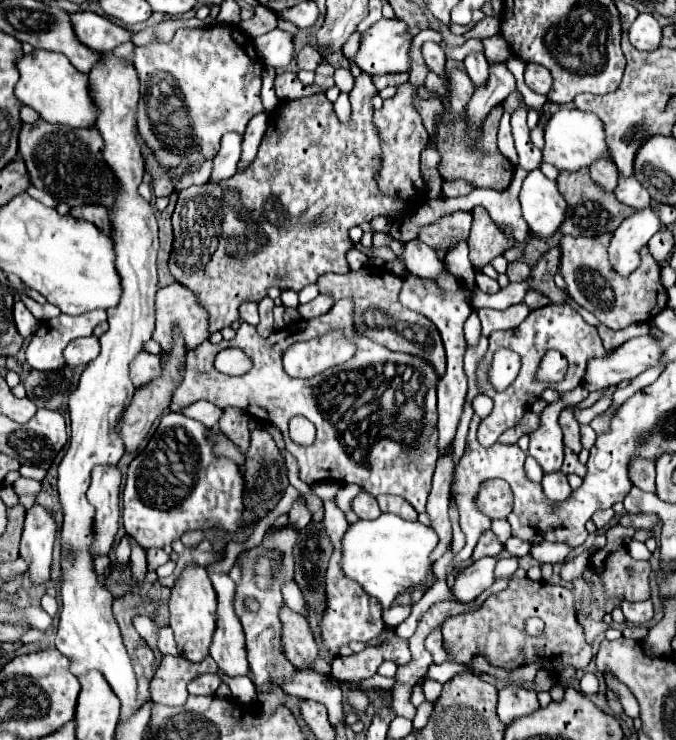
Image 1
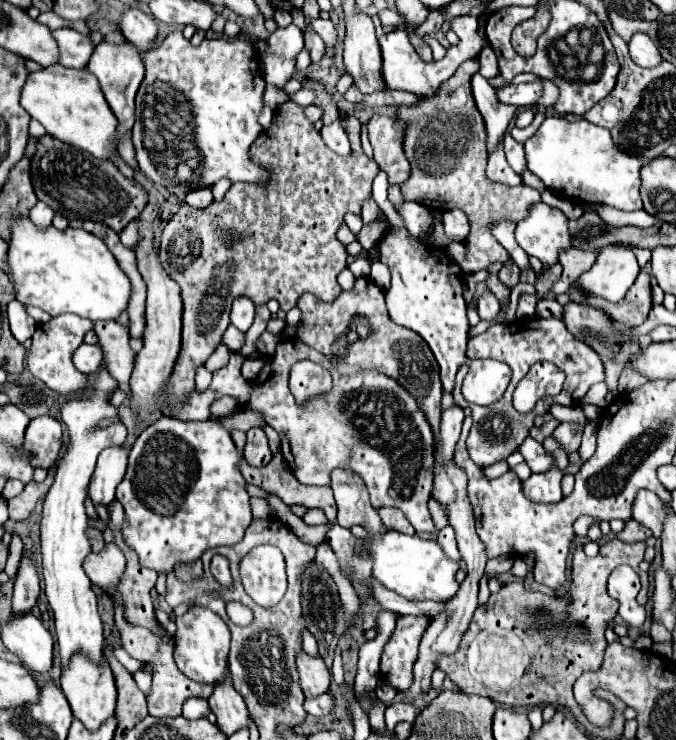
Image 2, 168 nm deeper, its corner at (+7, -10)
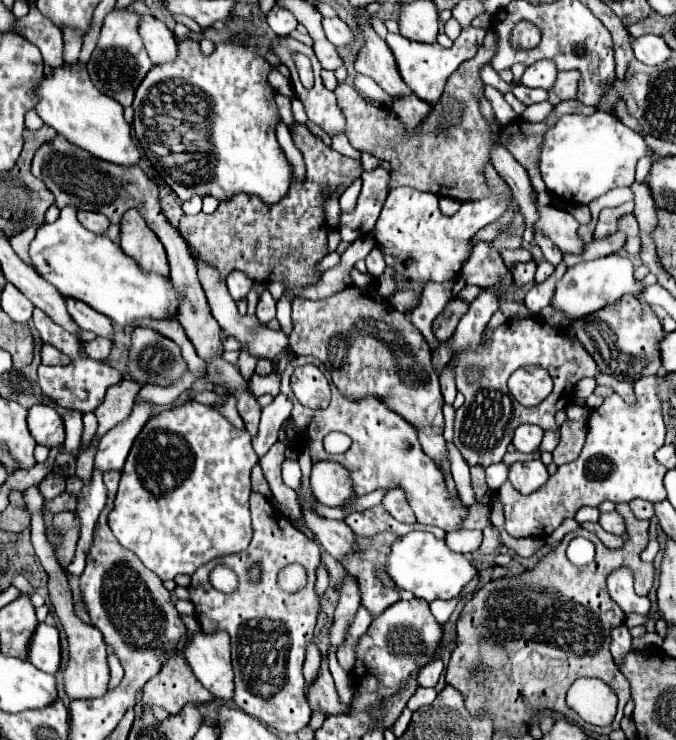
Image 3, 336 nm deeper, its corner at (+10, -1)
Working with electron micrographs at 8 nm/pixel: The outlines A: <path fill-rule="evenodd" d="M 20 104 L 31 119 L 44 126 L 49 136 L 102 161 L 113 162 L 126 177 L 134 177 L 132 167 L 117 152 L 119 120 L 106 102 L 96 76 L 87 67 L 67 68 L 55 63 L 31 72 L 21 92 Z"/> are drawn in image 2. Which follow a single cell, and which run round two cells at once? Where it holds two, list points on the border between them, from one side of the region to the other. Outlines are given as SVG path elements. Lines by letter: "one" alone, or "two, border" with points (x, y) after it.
A: one

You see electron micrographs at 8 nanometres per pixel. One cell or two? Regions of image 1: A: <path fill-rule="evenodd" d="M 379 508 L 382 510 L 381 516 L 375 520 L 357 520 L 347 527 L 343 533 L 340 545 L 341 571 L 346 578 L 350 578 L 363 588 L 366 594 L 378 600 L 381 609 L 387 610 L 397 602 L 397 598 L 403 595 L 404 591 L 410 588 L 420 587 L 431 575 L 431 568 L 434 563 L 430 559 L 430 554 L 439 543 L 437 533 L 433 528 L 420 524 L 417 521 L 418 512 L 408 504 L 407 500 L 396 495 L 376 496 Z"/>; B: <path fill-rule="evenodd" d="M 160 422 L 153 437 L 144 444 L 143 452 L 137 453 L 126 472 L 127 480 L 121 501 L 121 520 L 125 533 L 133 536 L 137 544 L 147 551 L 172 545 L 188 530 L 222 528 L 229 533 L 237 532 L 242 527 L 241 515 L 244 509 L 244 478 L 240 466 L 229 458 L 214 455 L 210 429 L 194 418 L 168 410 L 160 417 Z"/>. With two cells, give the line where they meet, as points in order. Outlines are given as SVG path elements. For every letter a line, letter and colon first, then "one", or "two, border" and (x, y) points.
A: two, border (382, 513), (395, 513), (402, 519), (416, 521)
B: one

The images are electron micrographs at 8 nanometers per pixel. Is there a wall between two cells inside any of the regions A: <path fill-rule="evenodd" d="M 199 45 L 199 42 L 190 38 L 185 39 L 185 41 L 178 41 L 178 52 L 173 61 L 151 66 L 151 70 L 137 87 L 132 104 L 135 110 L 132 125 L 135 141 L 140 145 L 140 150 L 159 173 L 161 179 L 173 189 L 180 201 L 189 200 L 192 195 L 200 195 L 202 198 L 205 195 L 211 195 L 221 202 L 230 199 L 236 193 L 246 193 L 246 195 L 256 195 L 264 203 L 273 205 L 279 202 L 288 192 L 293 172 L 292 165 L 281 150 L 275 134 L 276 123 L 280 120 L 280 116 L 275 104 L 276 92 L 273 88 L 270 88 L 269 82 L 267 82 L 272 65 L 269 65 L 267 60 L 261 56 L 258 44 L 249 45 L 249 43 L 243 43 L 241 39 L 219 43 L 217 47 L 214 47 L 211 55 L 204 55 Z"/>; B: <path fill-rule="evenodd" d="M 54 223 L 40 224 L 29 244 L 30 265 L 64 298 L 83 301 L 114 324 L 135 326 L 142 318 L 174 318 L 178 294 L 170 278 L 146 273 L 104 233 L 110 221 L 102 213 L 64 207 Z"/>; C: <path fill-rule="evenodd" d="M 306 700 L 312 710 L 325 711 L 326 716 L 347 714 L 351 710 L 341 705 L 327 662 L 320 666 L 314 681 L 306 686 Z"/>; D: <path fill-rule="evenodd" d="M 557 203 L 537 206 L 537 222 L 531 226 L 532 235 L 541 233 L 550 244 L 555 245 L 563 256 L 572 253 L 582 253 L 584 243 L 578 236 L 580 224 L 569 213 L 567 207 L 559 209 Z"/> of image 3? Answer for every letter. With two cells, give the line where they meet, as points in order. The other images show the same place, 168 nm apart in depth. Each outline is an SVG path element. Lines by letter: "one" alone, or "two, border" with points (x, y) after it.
A: one
B: two, border (78, 210), (75, 213), (76, 218), (89, 231), (103, 235)
C: one
D: one

